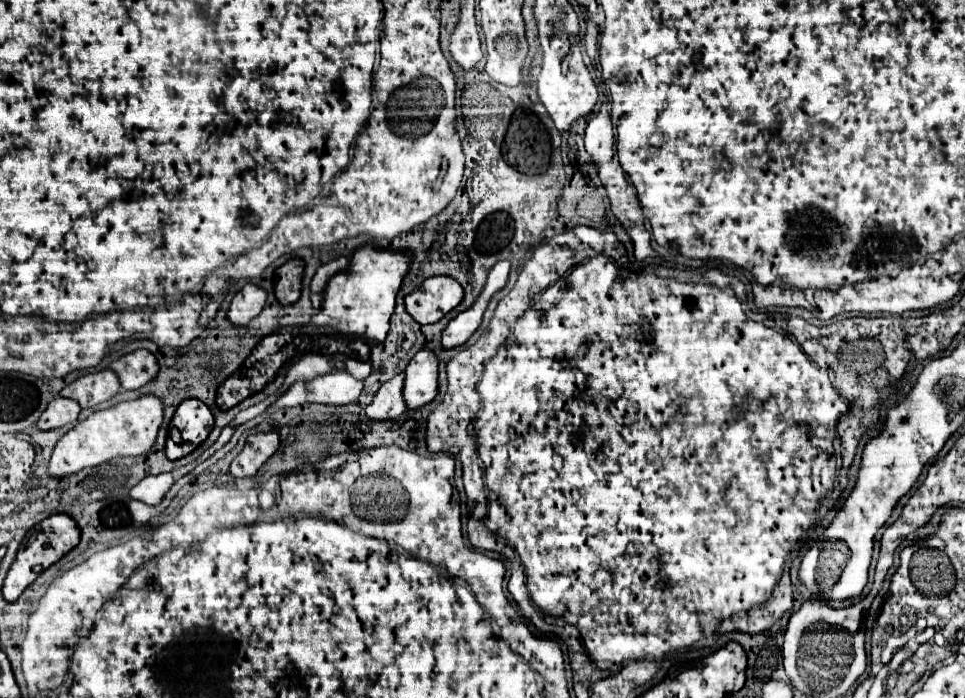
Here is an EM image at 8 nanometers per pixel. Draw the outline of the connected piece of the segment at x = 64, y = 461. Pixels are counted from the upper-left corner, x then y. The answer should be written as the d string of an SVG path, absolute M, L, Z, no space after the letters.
M143 395L135 401L125 401L103 411L93 411L85 421L77 423L57 441L47 471L51 477L59 479L79 473L85 467L101 465L103 453L143 455L153 447L161 421L163 421L163 403L153 395Z

